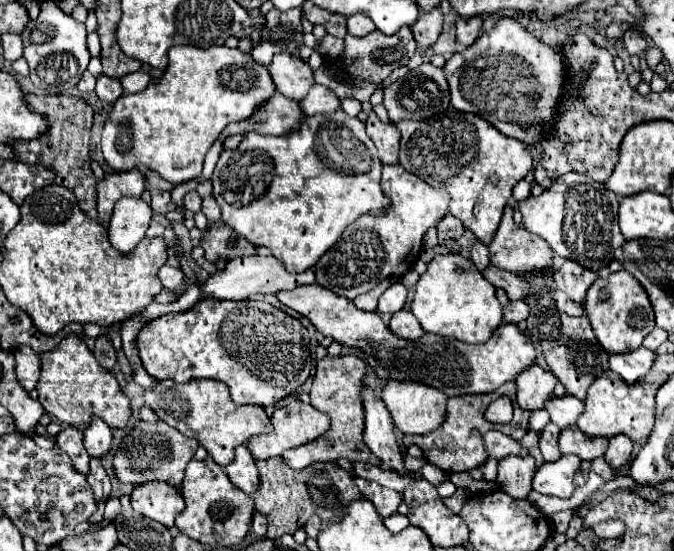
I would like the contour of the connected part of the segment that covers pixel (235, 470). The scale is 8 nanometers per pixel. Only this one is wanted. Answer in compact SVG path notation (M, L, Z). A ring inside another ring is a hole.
M246 446L236 448L234 462L230 462L224 470L236 488L246 492L248 496L254 496L260 484L260 474L256 470L256 460Z

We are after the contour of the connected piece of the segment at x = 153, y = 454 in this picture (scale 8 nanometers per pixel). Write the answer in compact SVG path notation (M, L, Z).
M140 422L134 430L126 430L126 432L128 436L124 438L122 448L116 452L116 458L114 458L118 480L132 486L152 482L152 480L164 480L180 488L184 478L184 468L194 458L198 440L182 436L178 430L170 428L166 422L158 422L158 424Z

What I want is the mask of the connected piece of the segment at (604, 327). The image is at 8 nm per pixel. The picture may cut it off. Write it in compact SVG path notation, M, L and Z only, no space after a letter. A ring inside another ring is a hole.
M626 270L610 274L608 278L598 278L587 292L584 312L592 324L598 342L608 354L626 354L640 348L642 340L656 326L646 290Z

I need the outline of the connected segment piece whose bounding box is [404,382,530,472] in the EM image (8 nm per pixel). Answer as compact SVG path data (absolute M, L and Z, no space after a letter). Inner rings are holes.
M506 382L502 384L498 390L490 392L490 394L466 394L466 396L456 396L456 398L448 398L448 410L446 410L446 420L442 424L442 428L424 434L424 436L404 436L404 446L412 446L416 444L422 452L424 458L438 466L444 472L468 472L474 468L480 468L486 460L486 448L482 444L482 434L488 430L500 430L506 436L514 436L514 438L522 438L528 432L528 416L530 412L522 412L516 404L516 384L514 382ZM500 396L508 396L514 404L514 418L510 424L502 424L502 426L494 426L490 422L484 420L484 412L488 408L488 404Z

